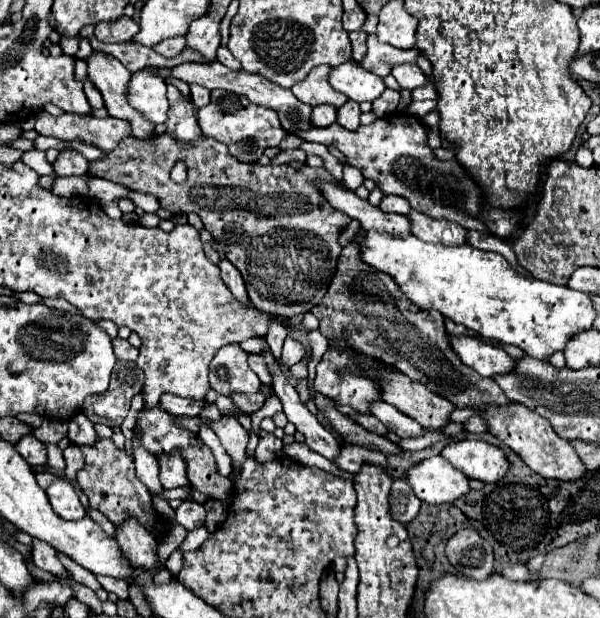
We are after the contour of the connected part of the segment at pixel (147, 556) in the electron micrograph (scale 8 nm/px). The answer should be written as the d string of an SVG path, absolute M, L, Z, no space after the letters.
M127 515L127 519L115 527L115 539L127 551L127 557L139 569L151 569L157 565L157 545L153 543L155 535L143 527L135 517Z

